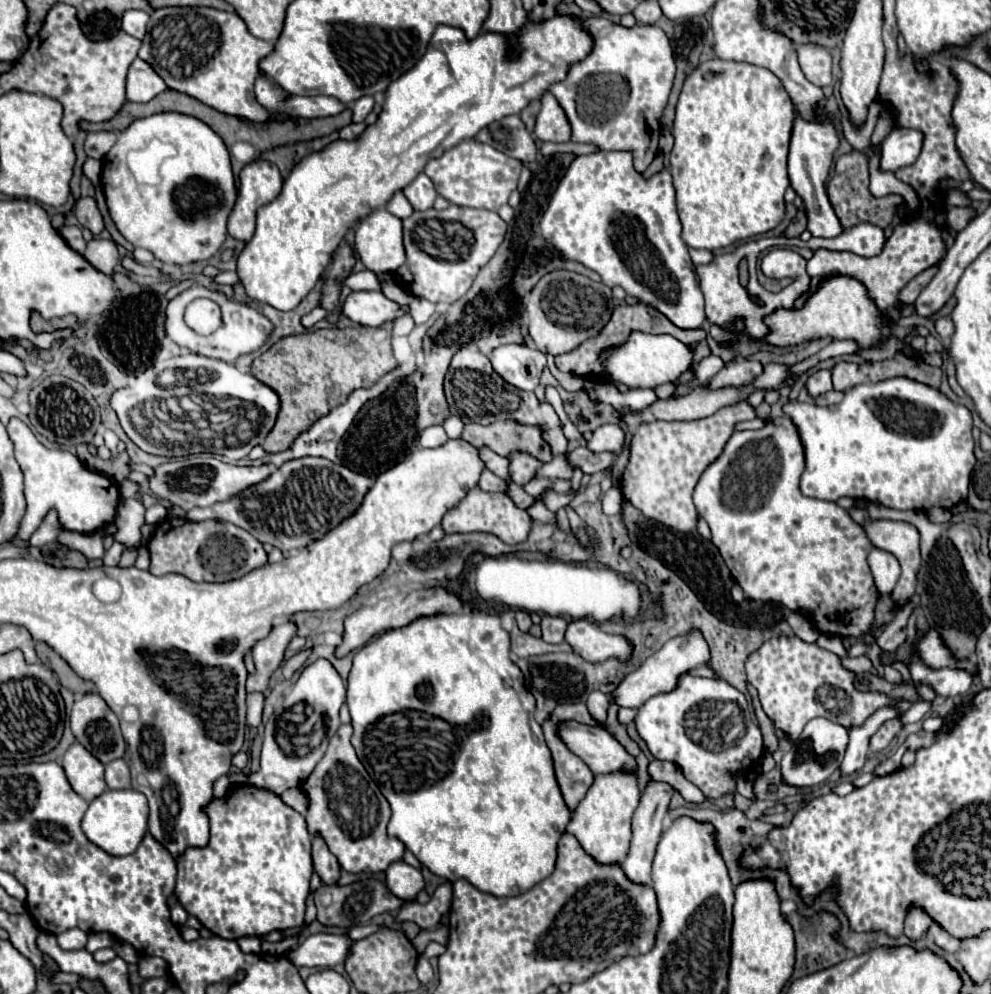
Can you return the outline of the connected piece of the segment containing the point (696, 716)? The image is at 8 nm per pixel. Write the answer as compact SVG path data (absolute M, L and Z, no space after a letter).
M682 675L676 689L650 697L634 719L640 737L660 761L670 761L708 799L736 791L738 777L748 775L764 753L760 727L752 721L746 695L724 679Z

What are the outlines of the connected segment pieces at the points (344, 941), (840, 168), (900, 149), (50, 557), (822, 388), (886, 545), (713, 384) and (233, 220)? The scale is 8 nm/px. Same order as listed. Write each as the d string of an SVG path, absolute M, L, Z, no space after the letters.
M316 933L302 939L302 943L286 953L286 959L296 967L334 967L344 963L352 941L344 935Z
M858 151L842 155L836 161L834 177L828 181L826 193L828 193L828 199L832 201L836 217L840 217L840 223L844 225L844 231L852 229L858 223L872 223L872 225L878 225L884 229L892 223L892 217L896 213L894 207L902 203L902 197L898 197L898 195L888 195L882 199L876 199L870 195L870 191L868 191L868 161Z
M894 129L880 145L880 171L898 171L916 161L922 149L922 135L912 129Z
M58 541L42 545L40 553L42 553L42 561L52 567L72 567L72 569L86 569L88 567L88 559L80 551L70 549Z
M826 369L812 373L812 375L808 377L808 381L806 381L806 391L808 391L808 395L814 397L814 399L816 399L818 395L830 391L830 389L832 389L832 379L830 379L830 371L826 371Z
M866 519L862 527L874 547L892 553L900 561L902 575L892 595L898 605L904 605L908 599L912 599L918 585L916 579L916 571L920 567L918 529L906 521L890 521L890 519Z
M734 361L726 365L718 375L714 375L706 385L708 389L724 389L724 387L740 387L748 385L752 377L760 375L762 365L758 361Z
M256 159L240 171L240 197L228 219L228 235L248 243L256 229L256 209L268 205L282 189L282 175L270 161Z

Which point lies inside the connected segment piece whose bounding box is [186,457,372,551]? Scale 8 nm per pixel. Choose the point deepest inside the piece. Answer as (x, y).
(326, 493)

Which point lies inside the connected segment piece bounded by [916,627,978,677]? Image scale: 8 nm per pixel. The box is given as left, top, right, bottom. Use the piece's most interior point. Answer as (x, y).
(932, 651)

